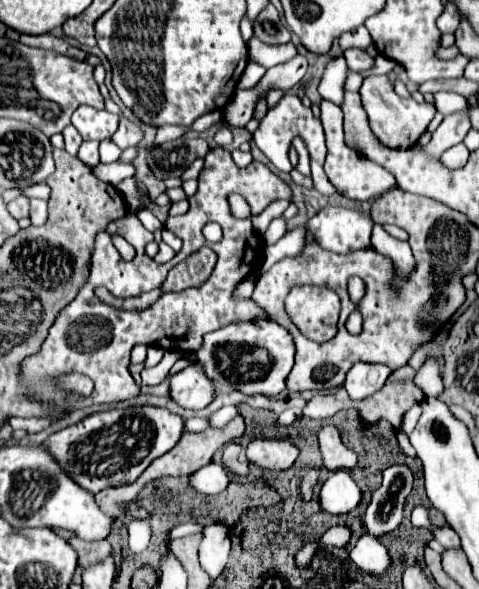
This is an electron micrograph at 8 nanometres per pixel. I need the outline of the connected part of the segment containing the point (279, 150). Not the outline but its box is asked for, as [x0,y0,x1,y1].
[254,93,336,193]

